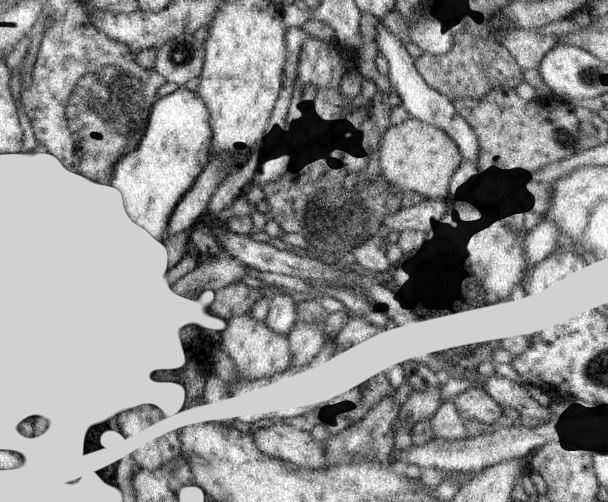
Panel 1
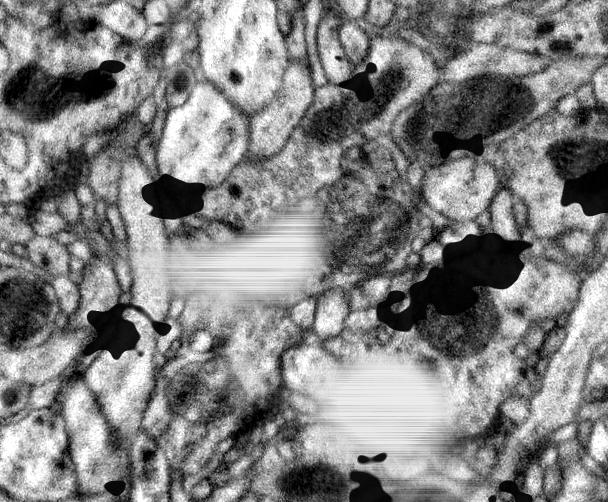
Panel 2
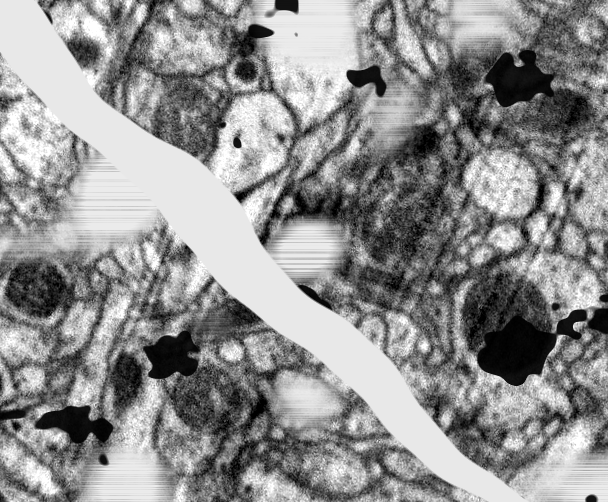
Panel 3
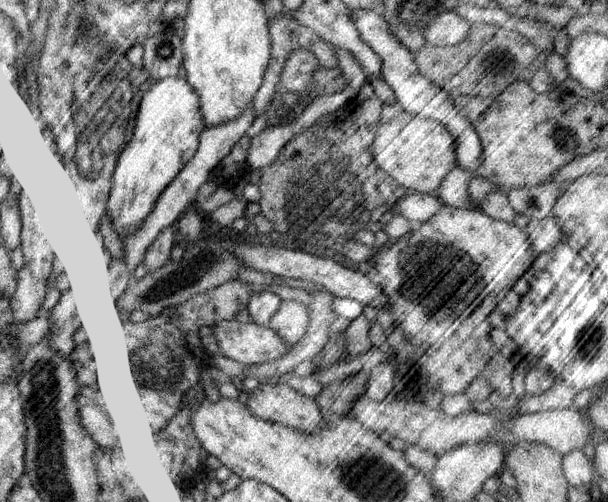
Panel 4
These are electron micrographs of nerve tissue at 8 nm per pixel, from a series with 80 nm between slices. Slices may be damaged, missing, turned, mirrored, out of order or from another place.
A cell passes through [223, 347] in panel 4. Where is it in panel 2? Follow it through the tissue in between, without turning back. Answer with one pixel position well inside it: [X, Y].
[306, 369]

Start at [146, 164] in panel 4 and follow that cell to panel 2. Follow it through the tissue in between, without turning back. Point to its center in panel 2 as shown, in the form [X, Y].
[201, 140]

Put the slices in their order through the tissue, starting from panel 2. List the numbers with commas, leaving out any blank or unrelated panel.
2, 3, 4, 1

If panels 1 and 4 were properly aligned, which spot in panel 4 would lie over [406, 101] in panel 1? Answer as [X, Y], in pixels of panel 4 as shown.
[399, 93]

